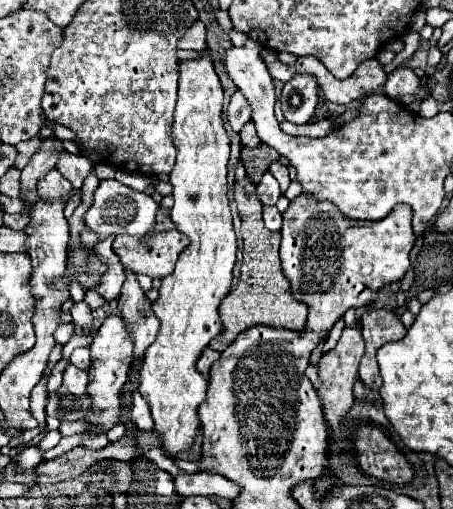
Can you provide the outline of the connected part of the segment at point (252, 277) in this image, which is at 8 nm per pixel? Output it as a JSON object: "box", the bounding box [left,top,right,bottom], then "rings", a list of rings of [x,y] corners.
{"box":[219,177,307,335],"rings":[[[247,177],[233,185],[233,195],[237,201],[237,209],[241,213],[243,263],[241,263],[239,283],[221,301],[219,315],[223,321],[233,321],[235,335],[239,335],[241,331],[253,325],[269,325],[269,327],[301,331],[307,321],[307,305],[293,299],[289,281],[285,279],[281,271],[281,261],[279,261],[281,235],[267,231],[267,227],[263,225],[263,219],[261,219],[263,205],[255,193],[255,185]]]}

